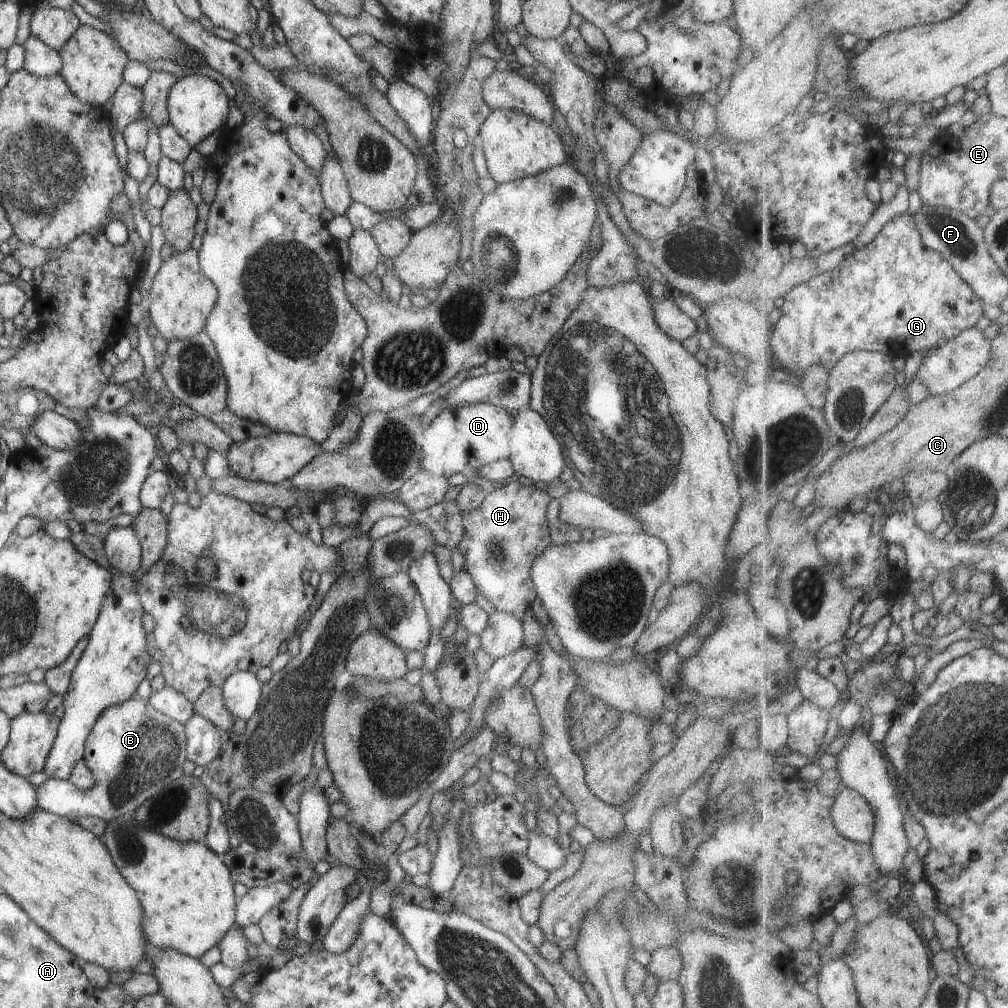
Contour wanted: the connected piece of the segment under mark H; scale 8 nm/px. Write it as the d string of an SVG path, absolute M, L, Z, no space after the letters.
M513 477L501 487L489 490L473 510L460 513L463 534L452 551L458 553L455 562L471 575L478 594L484 596L497 611L505 611L518 617L529 607L535 596L530 579L530 568L538 554L551 545L551 534L546 519L546 508L550 498L543 486L523 485Z

